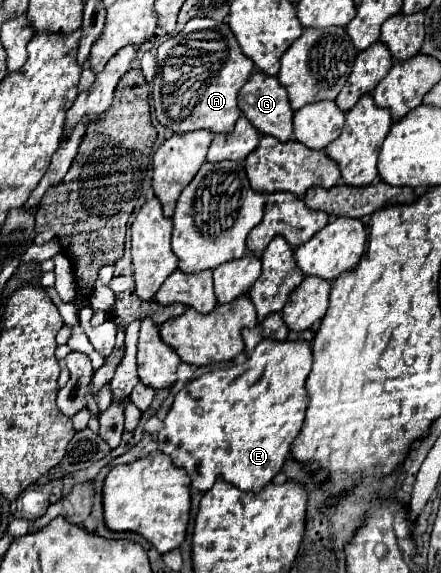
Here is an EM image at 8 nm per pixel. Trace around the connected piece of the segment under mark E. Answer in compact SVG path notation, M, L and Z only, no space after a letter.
M264 339L264 341L260 341L260 343L254 347L252 355L250 355L244 363L234 365L234 367L228 367L228 369L212 369L212 371L208 371L208 373L204 373L204 375L192 379L188 385L184 385L184 387L180 389L180 393L176 395L176 399L174 399L174 403L172 403L172 409L168 411L168 415L166 415L166 419L164 419L164 429L158 433L158 447L160 447L160 451L164 451L166 455L170 455L176 465L180 465L180 467L186 469L186 473L188 473L190 479L192 479L192 487L198 489L198 491L208 491L208 489L214 485L214 481L216 481L218 475L222 475L224 481L236 485L240 491L260 491L260 489L262 489L266 483L270 483L272 477L282 469L286 457L290 455L292 441L296 439L296 435L298 435L298 431L300 431L300 425L302 425L302 421L304 421L304 411L306 411L306 407L308 407L306 385L304 385L304 383L306 383L306 377L308 377L308 373L310 373L310 365L312 365L312 345L310 345L308 341L304 341L304 339L298 339L298 341L274 341L274 339Z

